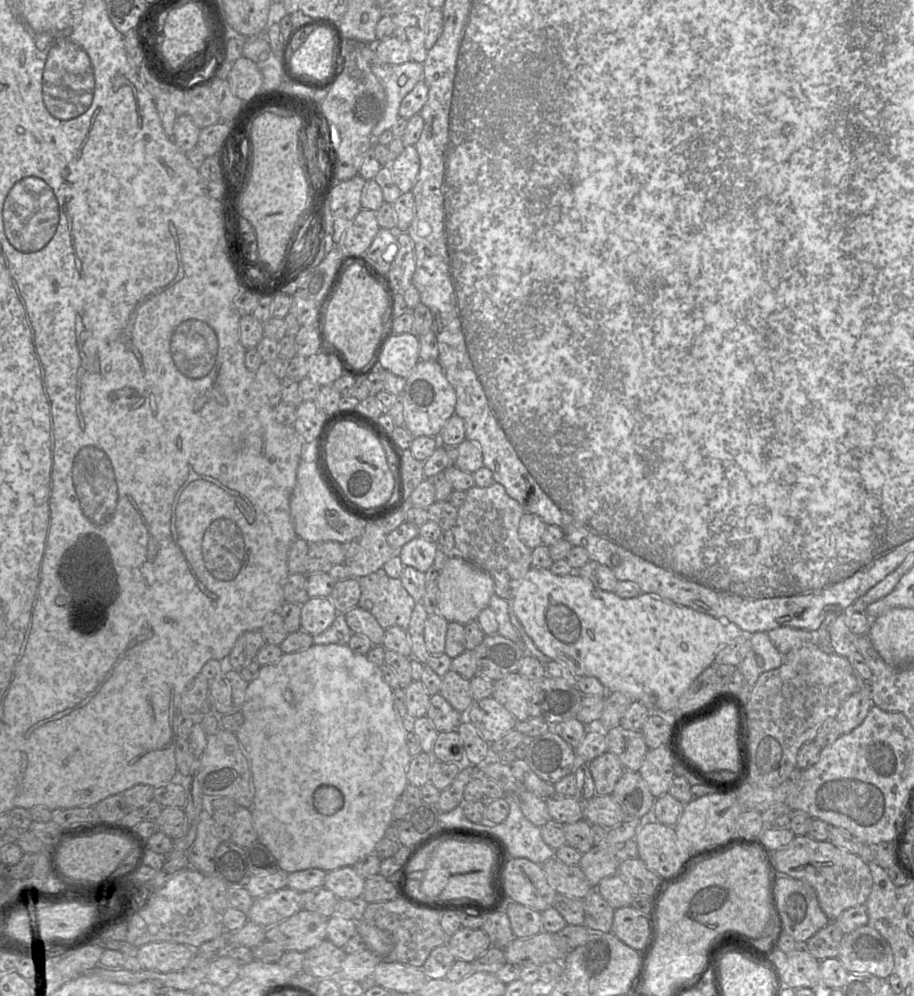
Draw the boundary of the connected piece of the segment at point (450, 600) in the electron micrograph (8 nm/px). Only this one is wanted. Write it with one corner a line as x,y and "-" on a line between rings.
451,556
437,580
439,588
438,613
448,622
466,625
476,621
479,613
489,607
495,593
494,580
489,573
474,566
460,556

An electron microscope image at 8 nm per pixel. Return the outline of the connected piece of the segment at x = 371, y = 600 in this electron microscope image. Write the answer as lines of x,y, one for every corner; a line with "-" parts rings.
382,568
360,578
360,587
361,597
358,606
371,613
383,629
397,626
407,630
417,602
407,592
399,578
391,578

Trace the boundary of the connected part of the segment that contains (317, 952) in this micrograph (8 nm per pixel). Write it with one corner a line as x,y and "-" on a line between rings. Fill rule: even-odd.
325,939
304,953
304,972
317,979
337,978
345,956
343,948

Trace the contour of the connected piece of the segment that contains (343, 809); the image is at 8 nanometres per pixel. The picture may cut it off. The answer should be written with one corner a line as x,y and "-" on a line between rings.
313,644
303,651
283,653
279,661
261,666
258,676
249,682
241,712
244,721
235,734
250,763
254,784
251,807
253,824
257,840
269,849
277,860
279,869
284,873
306,869
329,872
342,867
354,867
365,856
374,853
393,819
395,803
408,784
407,769
412,758
407,745
408,732
397,716
393,689
384,680
380,666
344,644

